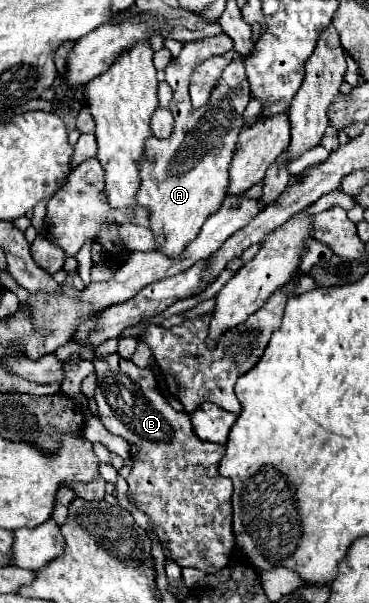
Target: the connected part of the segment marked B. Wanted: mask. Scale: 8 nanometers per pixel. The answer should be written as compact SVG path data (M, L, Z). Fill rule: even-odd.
M95 353L91 363L95 365L95 375L97 375L95 403L99 419L107 427L107 431L123 437L131 445L133 469L127 477L127 483L129 483L129 493L135 499L135 507L151 517L157 537L167 543L171 557L181 567L195 567L205 573L215 573L223 569L229 563L235 547L235 535L231 523L233 483L227 477L219 475L219 461L225 453L225 445L201 441L193 433L189 415L177 413L167 403L167 399L157 389L157 381L151 369L141 369L133 361L121 359L117 353L103 357Z

